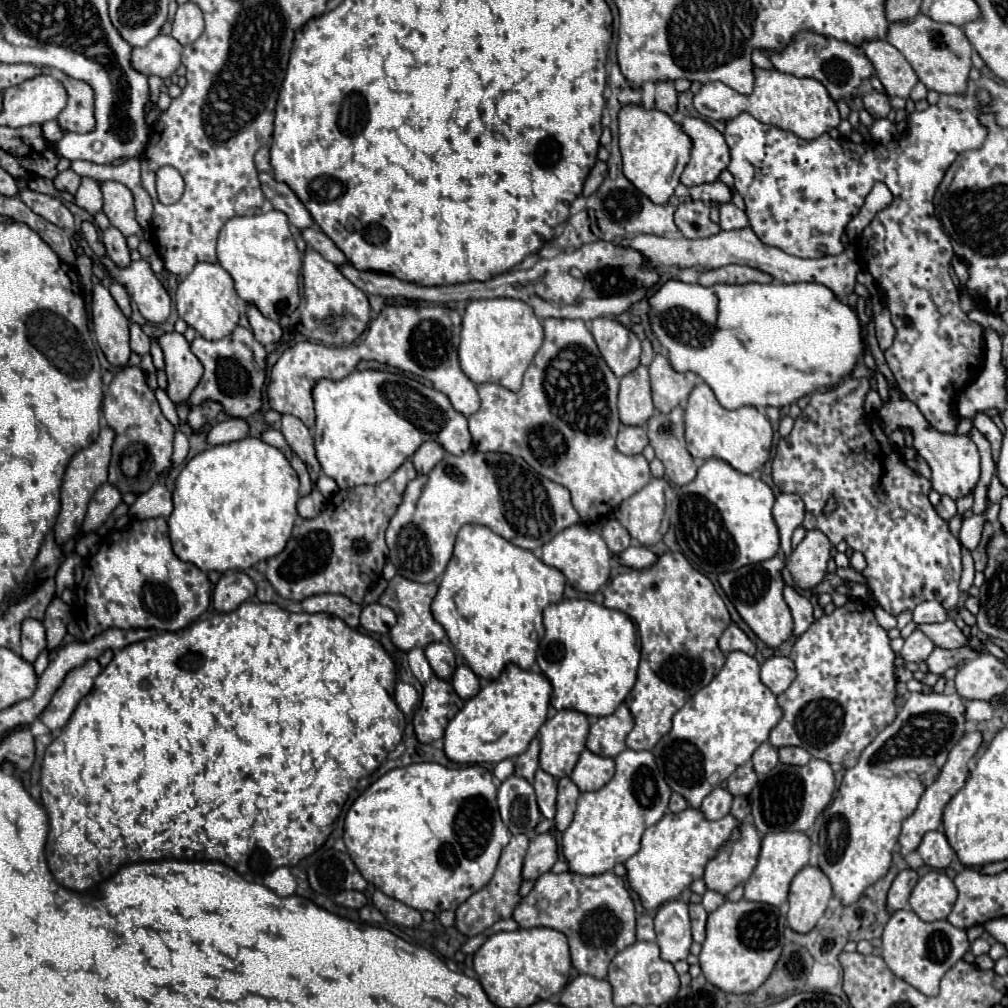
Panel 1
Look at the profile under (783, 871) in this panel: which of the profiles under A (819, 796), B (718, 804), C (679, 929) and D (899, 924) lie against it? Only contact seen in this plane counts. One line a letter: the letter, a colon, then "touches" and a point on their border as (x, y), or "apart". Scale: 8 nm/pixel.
A: touches (785, 830)
B: apart
C: apart
D: apart

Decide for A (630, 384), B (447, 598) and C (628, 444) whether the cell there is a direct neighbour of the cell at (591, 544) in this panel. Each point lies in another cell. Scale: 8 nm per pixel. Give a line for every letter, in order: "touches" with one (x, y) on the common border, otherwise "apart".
A: apart
B: touches (553, 566)
C: apart

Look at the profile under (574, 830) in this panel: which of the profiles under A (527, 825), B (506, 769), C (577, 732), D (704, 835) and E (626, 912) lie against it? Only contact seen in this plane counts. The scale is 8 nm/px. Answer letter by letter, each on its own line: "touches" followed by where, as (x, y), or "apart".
A: apart
B: apart
C: apart
D: touches (642, 836)
E: touches (589, 875)

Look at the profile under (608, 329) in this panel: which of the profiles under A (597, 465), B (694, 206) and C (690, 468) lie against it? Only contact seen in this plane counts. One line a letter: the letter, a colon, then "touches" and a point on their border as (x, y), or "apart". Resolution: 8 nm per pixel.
A: touches (601, 353)
B: apart
C: apart

